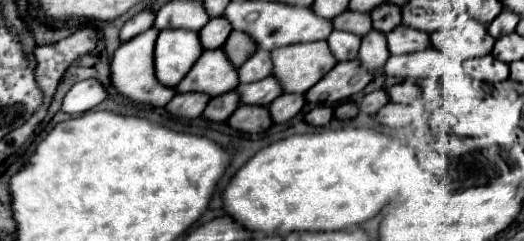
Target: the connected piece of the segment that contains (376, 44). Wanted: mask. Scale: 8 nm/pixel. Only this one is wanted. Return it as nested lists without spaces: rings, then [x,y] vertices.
[[[370,31],[366,37],[362,37],[362,47],[358,51],[358,61],[362,61],[362,67],[374,73],[382,73],[388,57],[390,53],[386,47],[386,35],[380,31]]]

